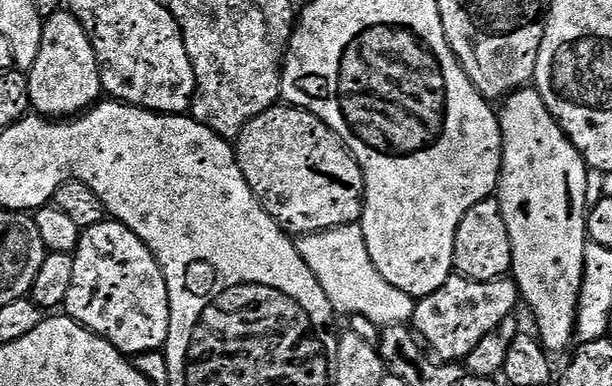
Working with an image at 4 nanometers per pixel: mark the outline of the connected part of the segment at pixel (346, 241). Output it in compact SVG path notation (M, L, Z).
M351 223L345 227L332 227L328 231L319 233L304 233L295 240L295 244L300 251L302 261L306 261L308 274L318 277L317 288L320 291L324 290L325 297L338 310L345 311L345 316L351 317L358 313L379 325L408 323L411 320L412 314L416 311L417 300L406 293L402 293L402 289L390 285L390 281L386 281L386 277L382 277L382 273L378 273L378 269L366 249L364 230L357 224Z

